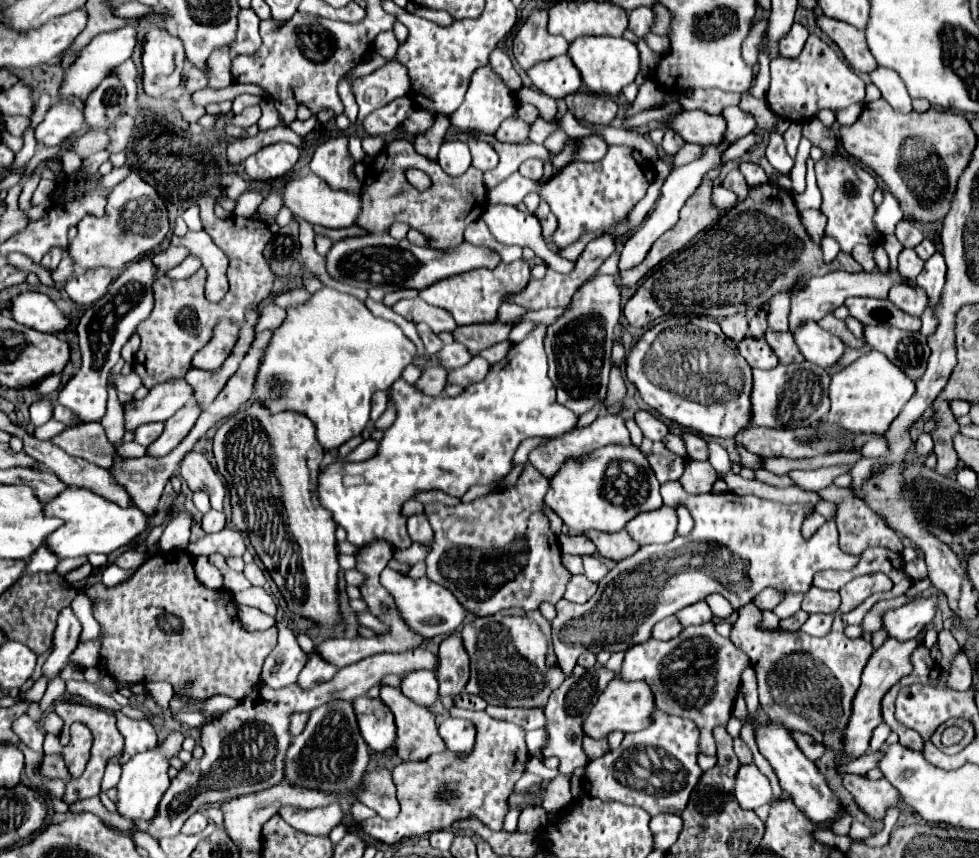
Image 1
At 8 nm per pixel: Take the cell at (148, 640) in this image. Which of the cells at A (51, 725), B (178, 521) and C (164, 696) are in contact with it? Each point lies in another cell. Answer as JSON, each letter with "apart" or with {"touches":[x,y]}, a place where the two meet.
{"A":"apart","B":{"touches":[170,551]},"C":{"touches":[164,681]}}

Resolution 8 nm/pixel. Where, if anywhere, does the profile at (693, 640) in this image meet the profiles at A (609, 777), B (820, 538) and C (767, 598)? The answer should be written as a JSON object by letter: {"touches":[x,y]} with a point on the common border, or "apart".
{"A":{"touches":[685,718]},"B":{"touches":[637,643]},"C":"apart"}

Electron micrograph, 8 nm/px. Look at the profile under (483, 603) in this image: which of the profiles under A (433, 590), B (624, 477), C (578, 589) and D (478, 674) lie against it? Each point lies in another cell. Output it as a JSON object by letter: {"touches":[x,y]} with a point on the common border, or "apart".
{"A":{"touches":[448,590]},"B":{"touches":[546,491]},"C":{"touches":[566,586]},"D":{"touches":[502,609]}}

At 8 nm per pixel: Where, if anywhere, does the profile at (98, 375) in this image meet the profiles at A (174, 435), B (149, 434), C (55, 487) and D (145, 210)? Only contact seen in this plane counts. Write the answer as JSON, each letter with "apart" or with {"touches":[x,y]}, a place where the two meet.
{"A":"apart","B":"apart","C":"apart","D":{"touches":[131,262]}}

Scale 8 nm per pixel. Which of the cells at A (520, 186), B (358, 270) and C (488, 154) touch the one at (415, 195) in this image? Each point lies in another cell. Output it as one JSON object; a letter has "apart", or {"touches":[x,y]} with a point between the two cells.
{"A":{"touches":[487,197]},"B":{"touches":[446,249]},"C":{"touches":[477,168]}}

